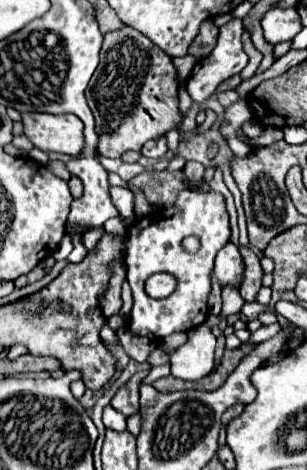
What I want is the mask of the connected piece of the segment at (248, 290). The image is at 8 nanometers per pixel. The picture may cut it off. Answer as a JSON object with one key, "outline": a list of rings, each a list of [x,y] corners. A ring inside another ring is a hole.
{"outline":[[[241,246],[239,250],[241,250],[241,256],[245,260],[245,274],[243,274],[243,284],[241,284],[241,296],[243,296],[245,302],[255,302],[257,292],[261,288],[263,268],[259,264],[257,254],[251,248]]]}

